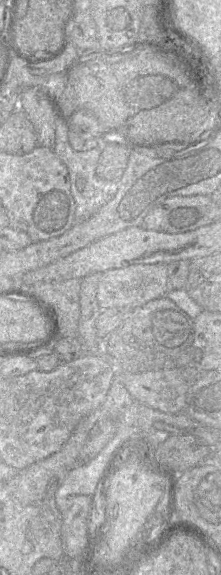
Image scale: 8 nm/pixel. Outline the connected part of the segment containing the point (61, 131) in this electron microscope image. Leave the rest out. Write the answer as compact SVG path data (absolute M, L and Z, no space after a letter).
M56 118L53 151L68 169L71 194L75 202L75 224L77 224L89 219L115 196L119 188L119 181L101 179L96 174L96 166L102 146L97 146L87 151L76 151L69 143L68 131L69 128L63 121Z

